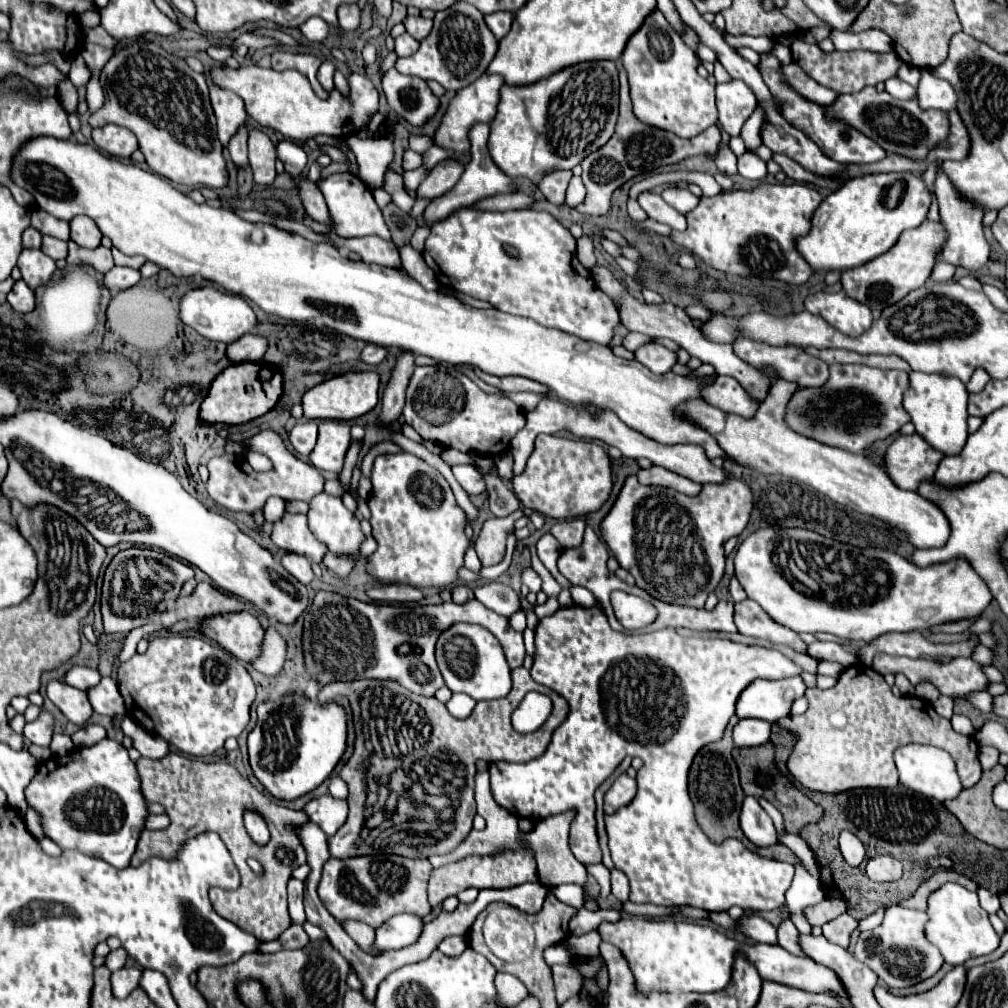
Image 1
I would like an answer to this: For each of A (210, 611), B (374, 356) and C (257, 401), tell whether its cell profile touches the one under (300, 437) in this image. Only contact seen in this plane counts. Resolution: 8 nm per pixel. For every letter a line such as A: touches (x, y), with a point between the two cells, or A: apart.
A: apart
B: apart
C: apart

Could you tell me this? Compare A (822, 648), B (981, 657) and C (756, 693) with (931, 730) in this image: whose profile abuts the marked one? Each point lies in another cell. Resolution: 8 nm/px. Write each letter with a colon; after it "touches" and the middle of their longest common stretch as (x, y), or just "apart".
A: touches (852, 664)
B: apart
C: touches (780, 718)

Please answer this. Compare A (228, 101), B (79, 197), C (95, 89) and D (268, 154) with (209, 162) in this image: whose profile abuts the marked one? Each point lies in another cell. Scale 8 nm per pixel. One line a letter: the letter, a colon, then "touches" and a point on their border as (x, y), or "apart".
A: touches (214, 116)
B: touches (160, 176)
C: touches (103, 93)
D: apart

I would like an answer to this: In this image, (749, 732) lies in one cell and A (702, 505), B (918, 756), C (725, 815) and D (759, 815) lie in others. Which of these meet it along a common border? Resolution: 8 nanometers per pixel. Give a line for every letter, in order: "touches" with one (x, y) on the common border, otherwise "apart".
A: apart
B: apart
C: touches (731, 734)
D: apart

